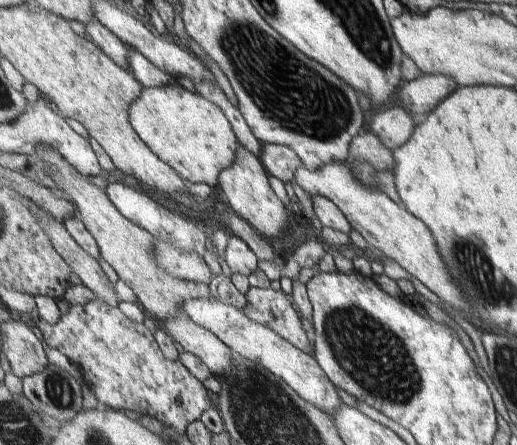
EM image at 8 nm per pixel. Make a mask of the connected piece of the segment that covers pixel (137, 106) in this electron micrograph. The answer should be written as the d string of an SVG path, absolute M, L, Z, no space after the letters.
M188 84L144 88L144 95L132 105L132 125L148 147L192 183L220 185L220 173L234 165L240 140L226 113Z

